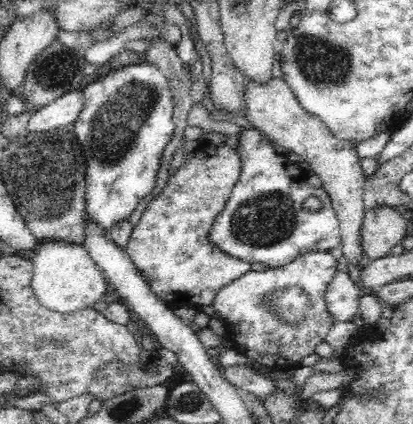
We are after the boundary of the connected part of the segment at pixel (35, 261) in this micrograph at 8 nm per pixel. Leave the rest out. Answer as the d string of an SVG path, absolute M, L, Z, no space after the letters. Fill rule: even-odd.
M42 241L34 251L36 254L31 259L34 295L50 310L61 314L72 314L76 310L94 306L102 299L102 294L110 289L104 274L92 261L83 245Z

